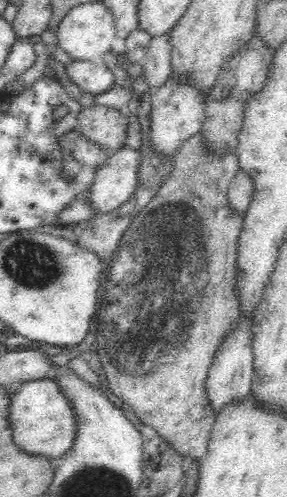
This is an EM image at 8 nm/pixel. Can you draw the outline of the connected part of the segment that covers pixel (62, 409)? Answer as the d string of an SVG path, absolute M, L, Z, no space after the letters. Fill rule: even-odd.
M42 378L30 380L18 386L11 404L11 421L15 444L27 452L58 460L74 445L79 420L72 401L59 380Z

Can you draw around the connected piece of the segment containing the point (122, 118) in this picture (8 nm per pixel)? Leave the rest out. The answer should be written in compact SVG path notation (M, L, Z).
M95 102L79 112L76 130L100 147L118 151L126 148L128 126L128 112Z

